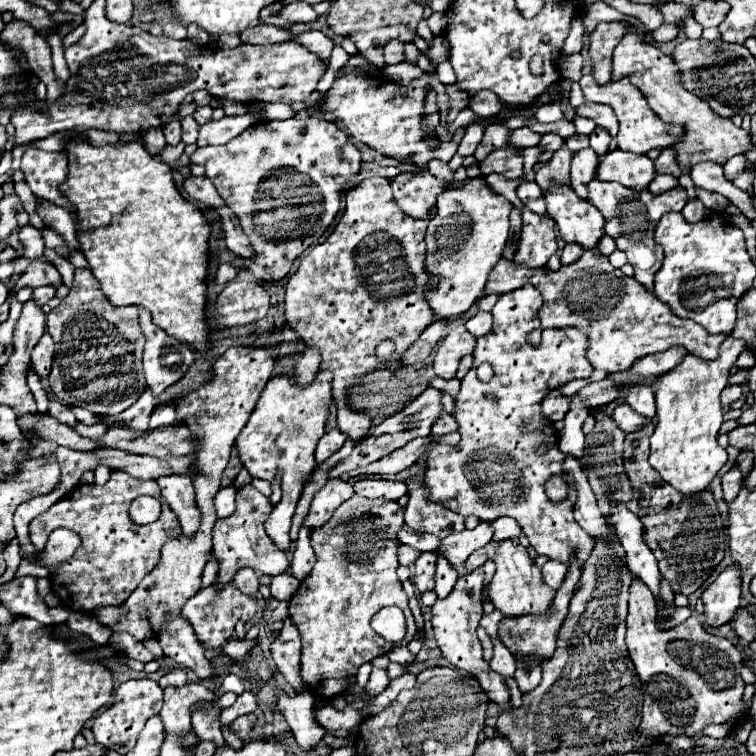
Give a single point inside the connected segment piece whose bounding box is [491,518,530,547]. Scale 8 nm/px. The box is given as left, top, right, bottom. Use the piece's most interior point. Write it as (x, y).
(504, 528)

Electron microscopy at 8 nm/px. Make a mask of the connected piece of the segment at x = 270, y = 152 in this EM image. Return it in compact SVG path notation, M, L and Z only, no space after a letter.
M307 118L307 120L271 120L271 122L257 122L243 130L239 136L235 136L225 146L203 146L197 148L191 156L193 164L205 166L205 176L213 182L219 196L229 204L229 196L255 196L259 190L259 182L269 178L275 170L287 170L293 168L297 172L303 172L309 176L313 184L317 184L325 194L341 194L347 190L347 180L359 172L361 168L361 152L353 142L349 142L349 136L335 124L327 122L323 118Z

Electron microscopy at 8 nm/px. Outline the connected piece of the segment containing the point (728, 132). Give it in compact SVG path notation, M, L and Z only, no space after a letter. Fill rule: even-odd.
M633 26L629 28L627 36L621 40L621 44L613 52L611 80L621 80L621 78L629 78L631 84L635 84L645 94L649 106L661 120L671 124L679 122L685 126L683 142L673 146L677 152L677 162L681 166L695 166L697 162L703 162L703 160L725 164L731 156L743 154L747 148L753 146L749 134L743 128L737 128L729 118L721 118L707 106L705 100L685 90L681 82L681 70L677 68L673 58L663 54L653 44L645 44L645 34Z

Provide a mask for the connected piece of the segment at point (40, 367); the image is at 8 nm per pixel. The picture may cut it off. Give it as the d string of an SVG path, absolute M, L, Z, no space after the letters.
M45 332L43 338L39 340L39 344L33 348L33 354L31 354L31 366L33 366L33 370L35 370L35 374L39 378L47 378L49 376L53 356L55 356L53 338L49 338L49 334Z

